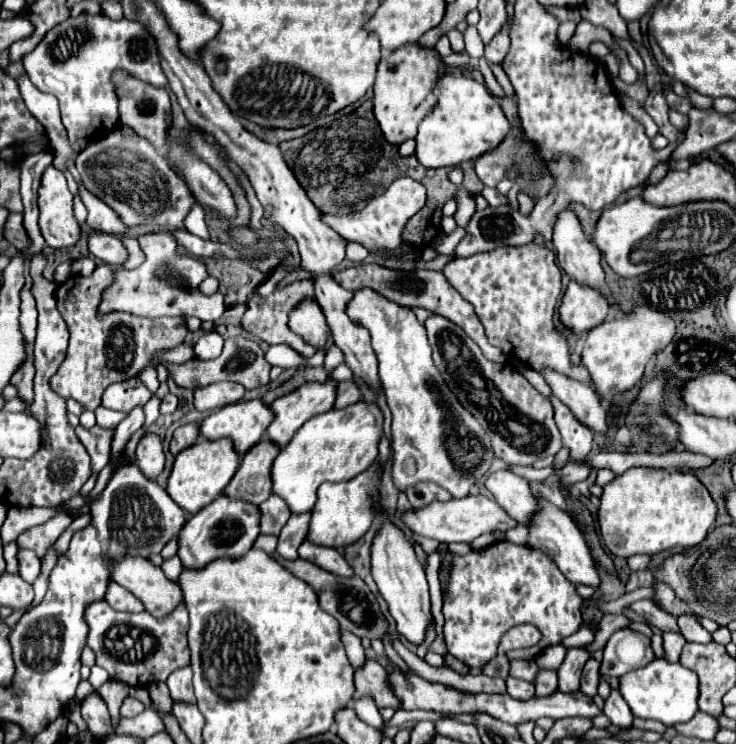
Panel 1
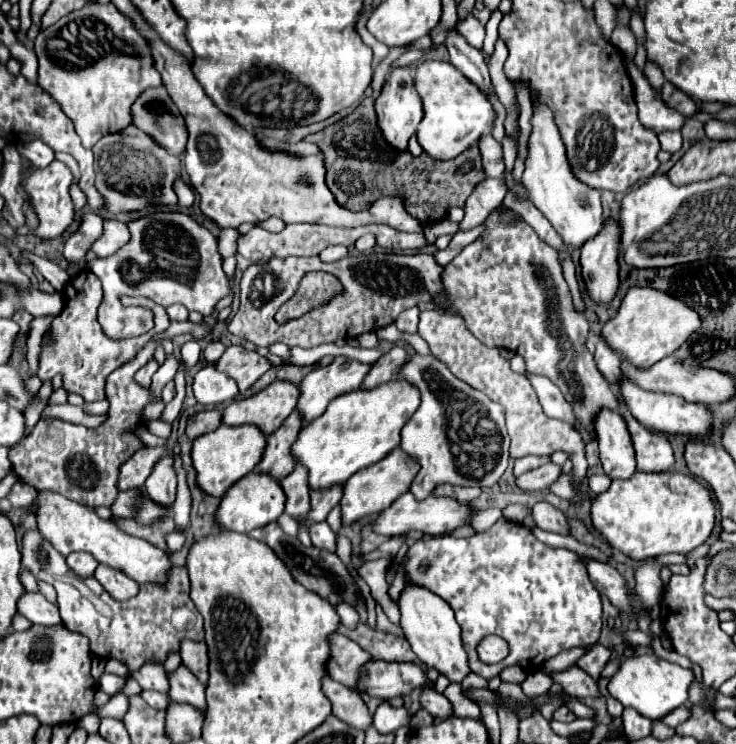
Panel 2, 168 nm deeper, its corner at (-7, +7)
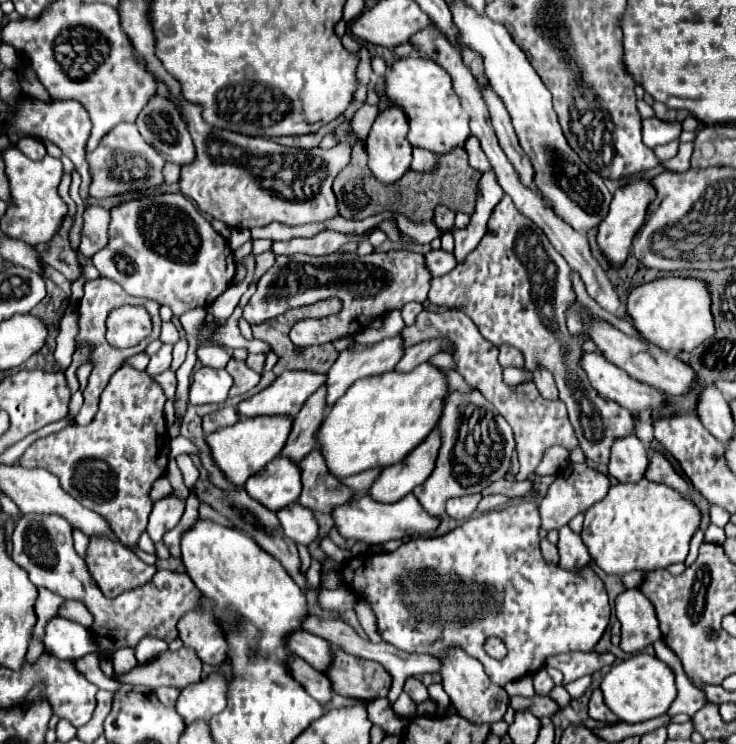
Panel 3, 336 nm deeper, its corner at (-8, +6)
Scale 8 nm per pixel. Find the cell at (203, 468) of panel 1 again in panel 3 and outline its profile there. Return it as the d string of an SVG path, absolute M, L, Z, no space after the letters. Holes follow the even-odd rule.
M260 415L260 417L250 417L250 419L240 419L238 423L224 427L216 433L210 433L208 445L212 449L214 461L218 463L218 467L224 471L224 475L236 483L238 487L242 487L246 483L248 477L252 477L254 473L258 473L264 465L268 465L274 457L280 455L290 429L292 429L292 417L282 417L282 415Z

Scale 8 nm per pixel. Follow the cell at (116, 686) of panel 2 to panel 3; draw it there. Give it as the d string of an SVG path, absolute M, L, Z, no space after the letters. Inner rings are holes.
M60 617L50 621L50 625L46 625L44 643L54 657L66 659L66 661L78 661L86 655L96 655L100 659L102 673L106 677L114 675L110 655L98 645L94 635L78 623L72 623Z

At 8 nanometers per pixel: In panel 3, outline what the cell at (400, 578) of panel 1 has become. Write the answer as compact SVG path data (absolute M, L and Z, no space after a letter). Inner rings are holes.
M448 649L448 657L444 657L440 661L442 661L442 673L440 673L442 685L452 701L452 707L456 709L456 715L460 715L476 725L480 725L480 723L492 725L492 723L498 723L504 719L506 709L508 709L508 693L504 691L504 687L498 689L486 677L486 673L478 661L474 661L466 653L462 653L462 649Z

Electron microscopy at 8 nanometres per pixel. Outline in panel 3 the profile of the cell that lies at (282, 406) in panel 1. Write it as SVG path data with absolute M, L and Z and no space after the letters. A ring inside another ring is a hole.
M394 335L394 337L386 337L374 345L360 345L356 343L354 347L348 347L340 353L338 361L332 365L332 369L328 371L328 379L326 379L326 387L328 387L328 405L332 407L346 391L348 387L364 377L372 377L372 375L380 375L386 371L392 371L398 361L404 355L404 345L402 345L402 335Z

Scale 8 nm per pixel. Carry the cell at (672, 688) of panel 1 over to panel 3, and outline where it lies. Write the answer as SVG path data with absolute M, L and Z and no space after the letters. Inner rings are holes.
M638 653L626 661L616 663L608 675L604 677L600 691L604 701L612 713L626 723L640 723L654 717L660 717L668 711L672 701L676 699L676 685L674 685L674 671L654 655Z

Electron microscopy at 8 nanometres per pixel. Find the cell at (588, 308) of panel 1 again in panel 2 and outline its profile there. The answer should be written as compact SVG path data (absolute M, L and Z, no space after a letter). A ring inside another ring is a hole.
M609 220L603 230L581 248L581 278L589 298L597 304L609 304L619 288L617 236L617 222Z

